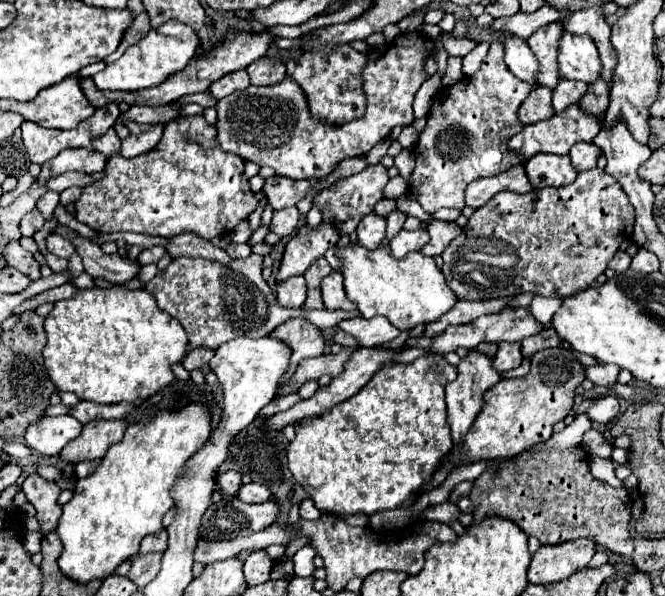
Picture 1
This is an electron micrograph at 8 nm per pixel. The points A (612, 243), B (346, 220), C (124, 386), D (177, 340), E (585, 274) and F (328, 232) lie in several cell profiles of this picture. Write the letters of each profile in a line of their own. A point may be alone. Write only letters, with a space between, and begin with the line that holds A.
A E
B
C D
F

